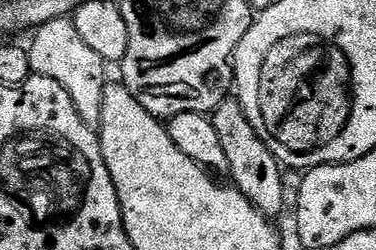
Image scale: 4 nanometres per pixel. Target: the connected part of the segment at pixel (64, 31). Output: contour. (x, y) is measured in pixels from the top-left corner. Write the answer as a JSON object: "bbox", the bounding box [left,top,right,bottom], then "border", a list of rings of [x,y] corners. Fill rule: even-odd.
{"bbox":[27,18,106,127],"border":[[[69,18],[54,19],[41,25],[31,37],[32,45],[29,44],[27,50],[33,74],[54,79],[54,83],[59,83],[66,91],[66,95],[74,99],[74,107],[78,115],[82,115],[82,123],[93,127],[99,126],[102,119],[102,95],[106,84],[104,78],[106,62],[85,43],[82,35],[78,35],[78,27],[74,27]]]}

